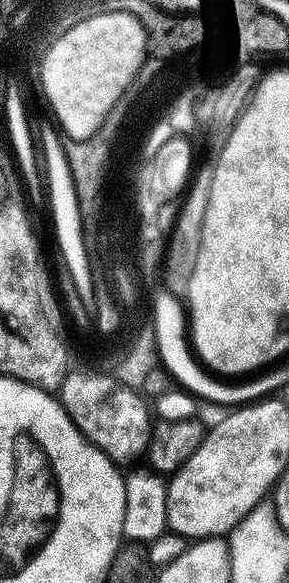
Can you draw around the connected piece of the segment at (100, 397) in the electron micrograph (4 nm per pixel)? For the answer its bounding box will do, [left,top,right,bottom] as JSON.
[60,374,152,465]

